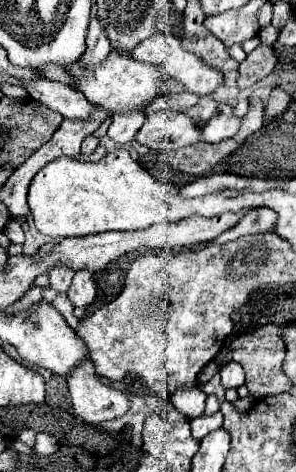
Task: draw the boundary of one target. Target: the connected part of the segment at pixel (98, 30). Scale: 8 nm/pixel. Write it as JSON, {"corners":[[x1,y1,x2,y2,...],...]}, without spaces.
{"corners":[[93,16,89,24,89,34,87,34,87,50,81,56,81,60,85,64,99,64,107,58,109,52,111,52,111,42,107,40,103,20,99,16]]}

